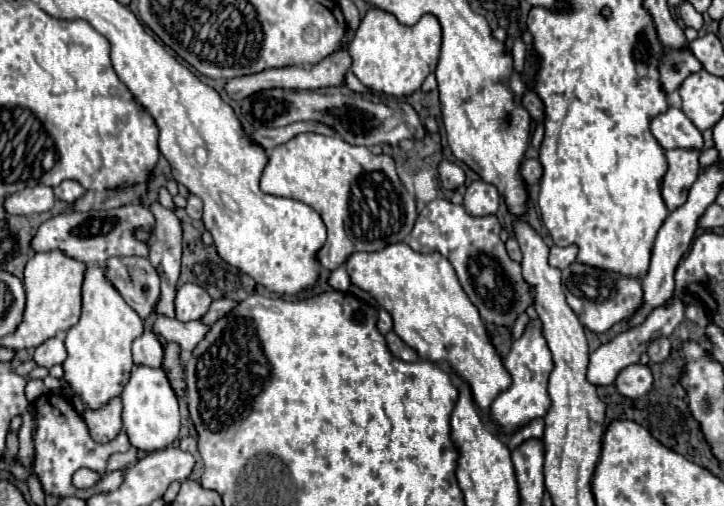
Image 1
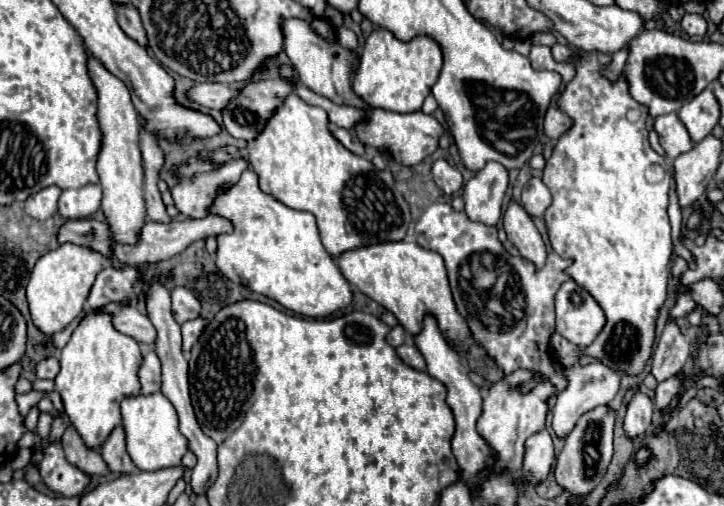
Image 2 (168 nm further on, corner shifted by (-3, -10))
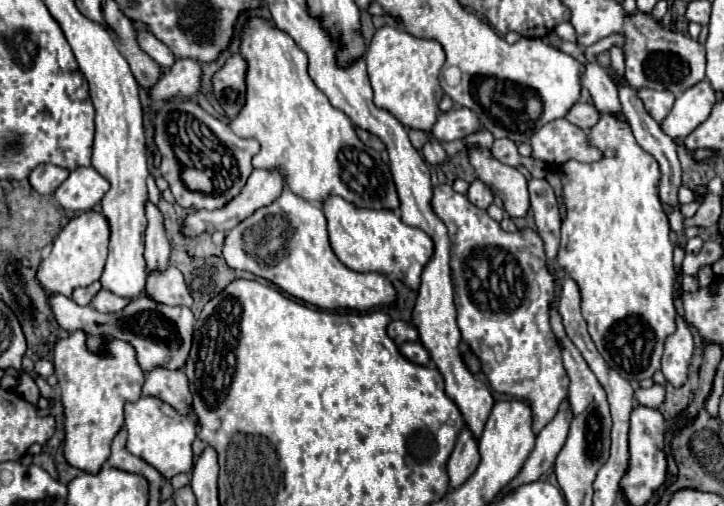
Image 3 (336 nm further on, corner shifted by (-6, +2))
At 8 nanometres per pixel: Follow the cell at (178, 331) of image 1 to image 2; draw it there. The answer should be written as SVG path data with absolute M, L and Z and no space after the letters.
M135 306L133 308L121 308L115 316L113 316L113 324L119 332L135 338L137 342L141 342L145 348L153 346L157 340L157 330L153 328L151 320L141 314Z

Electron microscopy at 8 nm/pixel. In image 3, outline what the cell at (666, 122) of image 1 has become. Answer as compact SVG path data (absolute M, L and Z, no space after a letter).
M640 88L636 90L644 108L648 110L648 114L660 124L668 112L672 110L674 104L674 94L672 92L664 92L664 90L652 90L652 88Z

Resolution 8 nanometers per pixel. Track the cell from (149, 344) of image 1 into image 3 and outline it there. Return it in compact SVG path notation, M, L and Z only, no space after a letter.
M156 368L146 376L144 382L144 396L156 396L162 402L170 404L182 416L188 416L192 410L192 394L188 388L188 378L182 370L166 370Z

